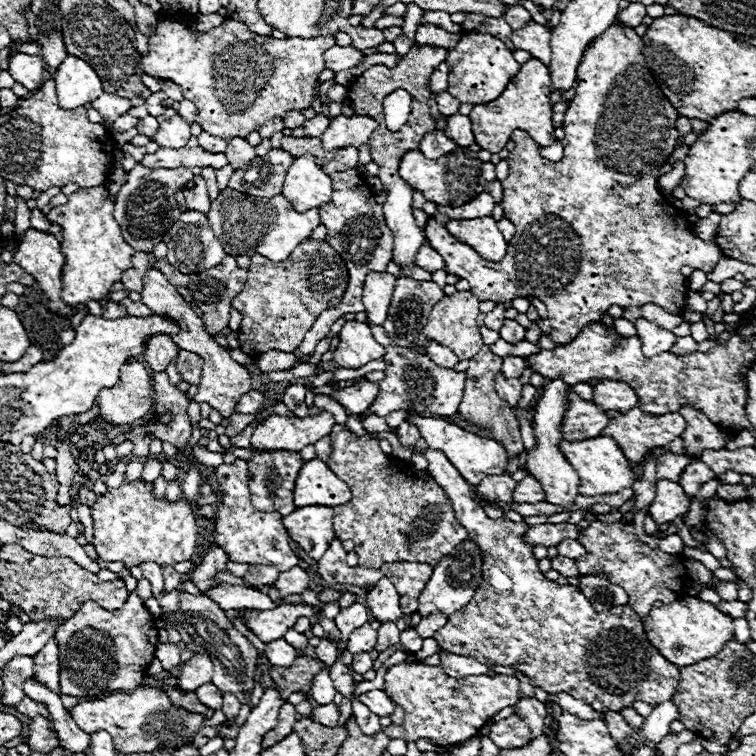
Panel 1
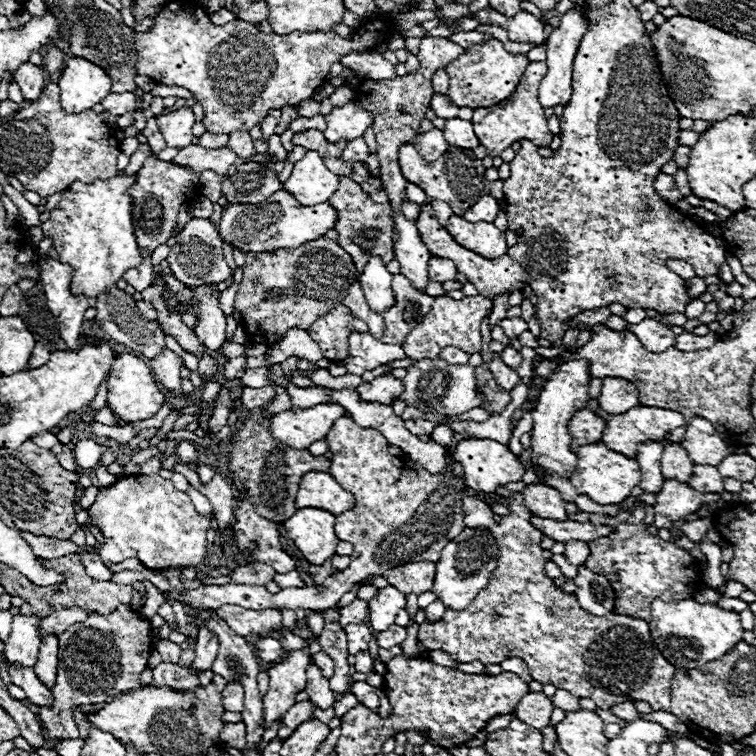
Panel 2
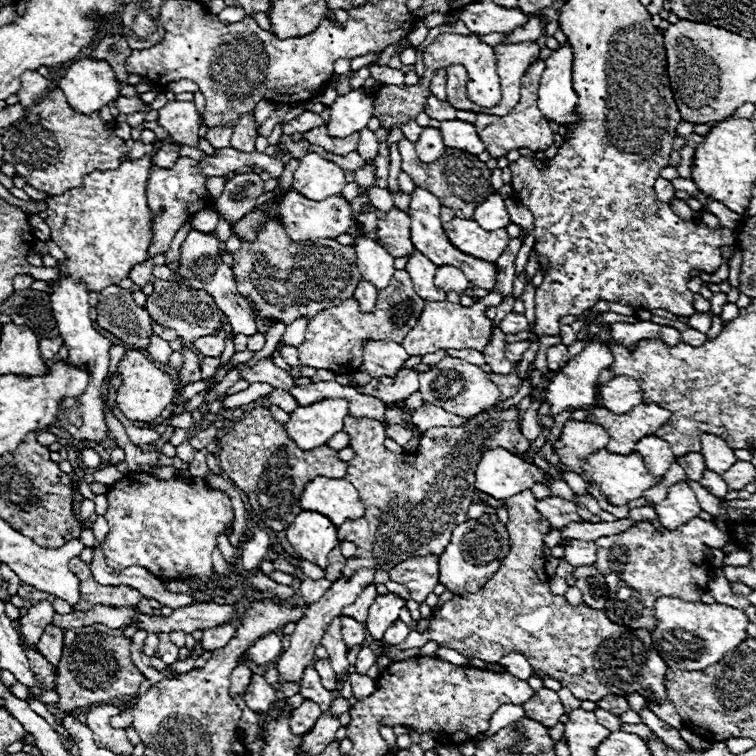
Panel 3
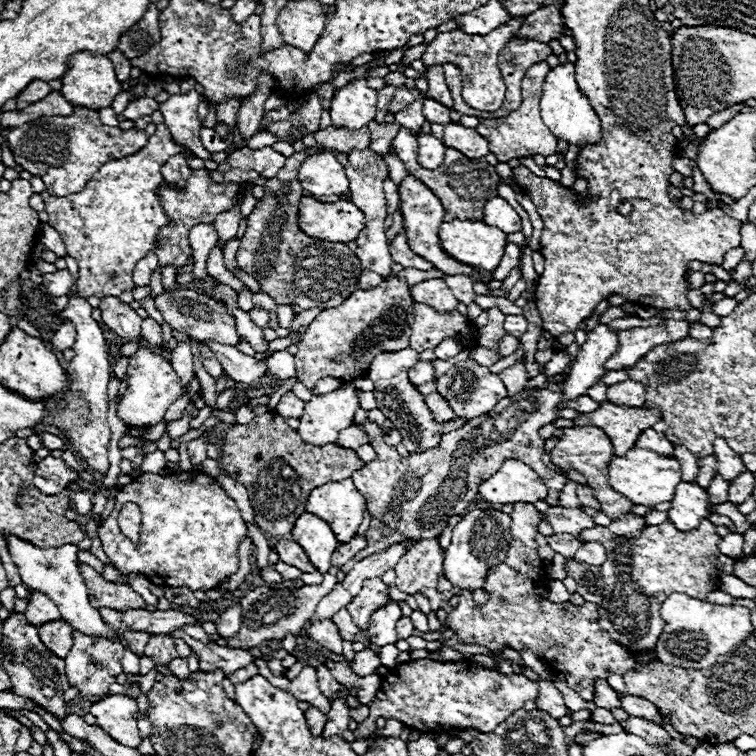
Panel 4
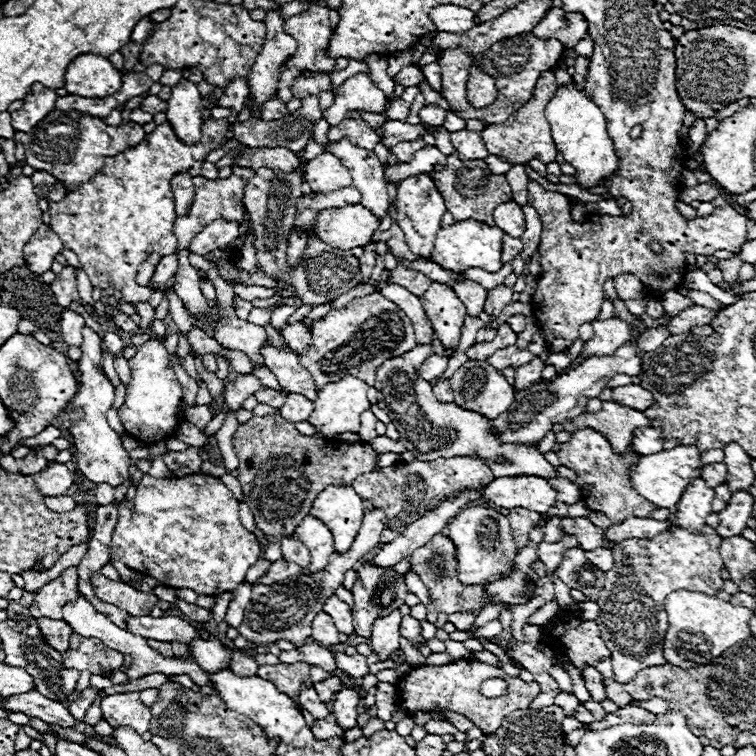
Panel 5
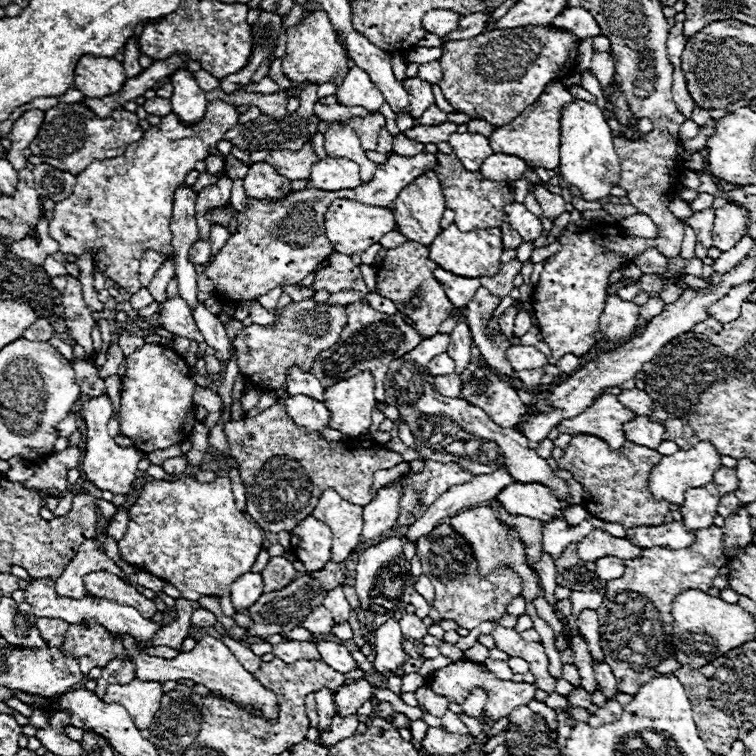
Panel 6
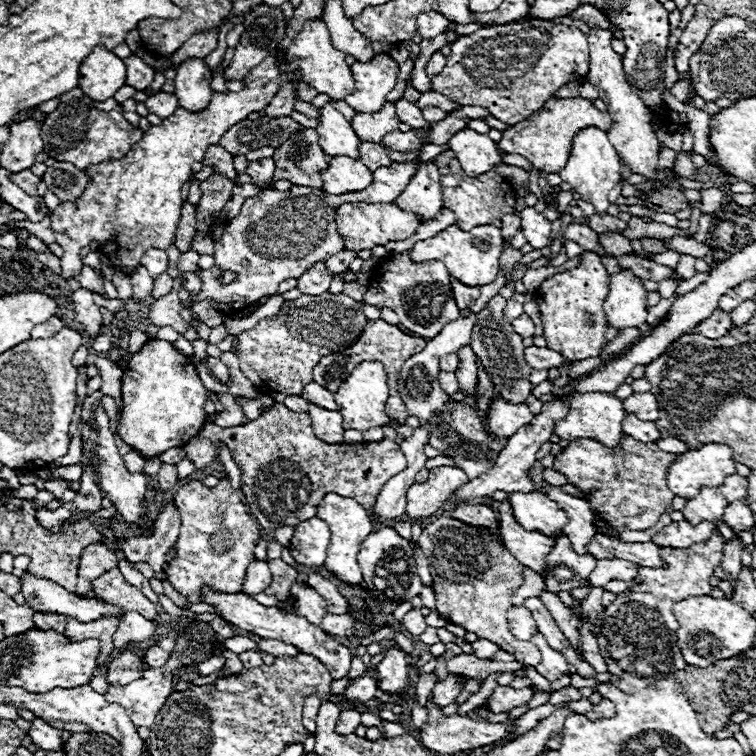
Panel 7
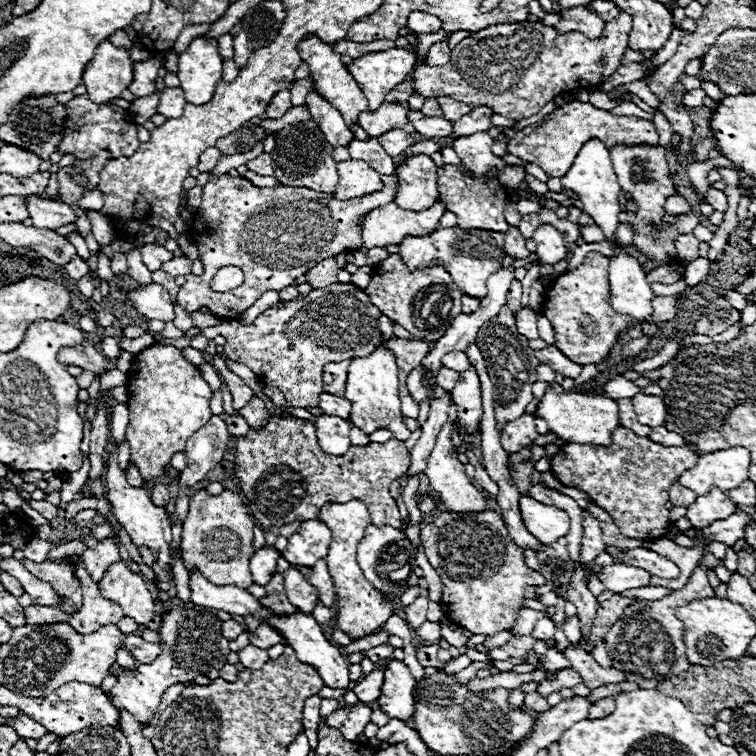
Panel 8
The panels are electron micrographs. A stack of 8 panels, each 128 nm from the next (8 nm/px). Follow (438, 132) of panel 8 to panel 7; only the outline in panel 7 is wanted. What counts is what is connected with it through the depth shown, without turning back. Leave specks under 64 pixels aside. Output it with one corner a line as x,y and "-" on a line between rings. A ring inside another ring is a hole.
398,98
394,104
398,108
398,118
402,122
410,124
412,128
430,128
430,124
422,116
422,110
418,106
414,106
412,102
408,102
406,98

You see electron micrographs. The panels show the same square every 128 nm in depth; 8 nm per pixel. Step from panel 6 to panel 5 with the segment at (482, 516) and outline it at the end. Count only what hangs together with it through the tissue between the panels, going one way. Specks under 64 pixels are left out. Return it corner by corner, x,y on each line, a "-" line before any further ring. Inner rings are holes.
482,506
464,508
454,520
450,520
450,540
454,540
456,546
458,580
466,586
486,584
504,578
516,556
514,536
508,518
492,508

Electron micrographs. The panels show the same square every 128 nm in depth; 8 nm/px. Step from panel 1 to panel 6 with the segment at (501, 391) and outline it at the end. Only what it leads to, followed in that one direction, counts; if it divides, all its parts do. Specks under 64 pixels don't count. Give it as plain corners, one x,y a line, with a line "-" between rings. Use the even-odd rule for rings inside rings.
512,260
508,264
502,264
500,266
500,272
498,276
492,276
492,278
482,278
482,286
488,288
488,292
494,292
494,296
508,296
510,290
514,288
512,286
512,280
514,276
520,272
522,264
518,264
518,260

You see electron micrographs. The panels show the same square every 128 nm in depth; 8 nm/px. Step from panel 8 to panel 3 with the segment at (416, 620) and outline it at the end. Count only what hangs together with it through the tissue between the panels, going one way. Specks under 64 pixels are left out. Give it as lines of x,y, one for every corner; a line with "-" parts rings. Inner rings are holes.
396,620
388,630
386,630
386,636
382,636
382,644
400,644
406,640
410,628
402,622
402,620

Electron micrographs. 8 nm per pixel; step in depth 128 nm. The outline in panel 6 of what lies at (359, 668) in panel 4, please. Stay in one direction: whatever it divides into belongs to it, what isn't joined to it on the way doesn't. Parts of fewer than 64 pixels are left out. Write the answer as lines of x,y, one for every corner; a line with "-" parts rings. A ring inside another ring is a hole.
320,640
318,642
318,652
322,654
322,660
326,664
330,664
334,670
348,674
352,670
356,670
356,662
350,656
350,650
338,642
328,642
328,640

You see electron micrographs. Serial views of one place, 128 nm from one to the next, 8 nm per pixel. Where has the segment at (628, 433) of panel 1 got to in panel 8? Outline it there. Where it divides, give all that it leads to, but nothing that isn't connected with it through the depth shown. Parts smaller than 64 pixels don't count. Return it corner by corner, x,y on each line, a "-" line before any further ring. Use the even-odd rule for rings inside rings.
552,388
540,398
536,414
548,422
550,432
554,432
564,442
580,442
580,444
598,444
608,446
612,442
612,432
618,424
618,404
606,396
590,396
578,392
556,392

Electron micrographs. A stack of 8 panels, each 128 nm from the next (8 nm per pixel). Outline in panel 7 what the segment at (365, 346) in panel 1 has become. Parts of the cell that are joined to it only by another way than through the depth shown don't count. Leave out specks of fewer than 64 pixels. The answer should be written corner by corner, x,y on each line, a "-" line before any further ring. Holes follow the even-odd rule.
470,314
466,318
458,318
446,324
446,328
436,338
428,340
422,352
410,356
410,360
406,360
406,364
402,366
402,372
398,372
398,392
402,402
406,404
408,414
416,416
422,426
430,424
432,430
430,430
428,444
440,450
446,458
450,458
462,472
466,472
470,480
474,476
480,476
488,468
492,468
498,452
502,452
502,448
508,444
508,438
502,440
502,438
488,436
478,412
466,402
450,400
450,396
446,396
446,392
442,392
440,384
436,382
438,360
450,352
456,352
460,346
470,344
470,332
474,322
476,322
476,314
-
422,372
426,374
428,382
422,382
-
536,460
534,468
530,468
530,476
534,476
534,484
538,484
566,512
568,522
564,524
562,534
570,538
570,542
578,554
586,554
586,544
596,534
596,528
594,528
596,514
592,512
590,504
586,500
564,492
562,486
552,486
552,484
544,482
542,470
544,470
544,466
540,464
540,460

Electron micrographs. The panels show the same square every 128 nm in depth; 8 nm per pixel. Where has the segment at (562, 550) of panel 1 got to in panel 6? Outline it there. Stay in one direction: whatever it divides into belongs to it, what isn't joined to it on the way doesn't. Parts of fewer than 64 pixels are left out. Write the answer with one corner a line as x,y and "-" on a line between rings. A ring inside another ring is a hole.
616,556
598,558
598,560
596,560
596,574
598,574
598,580
600,580
600,582
614,580
614,578
618,578
618,576
624,574
624,564
622,564
622,560
616,558

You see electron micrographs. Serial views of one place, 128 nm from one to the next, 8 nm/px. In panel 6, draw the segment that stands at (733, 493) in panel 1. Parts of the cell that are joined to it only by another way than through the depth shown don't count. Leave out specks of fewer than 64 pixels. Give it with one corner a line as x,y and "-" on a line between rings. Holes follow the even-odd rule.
706,484
702,488
690,488
686,492
686,500
680,506
682,522
686,530
702,530
712,526
712,518
716,516
716,506
720,500
720,492
714,484

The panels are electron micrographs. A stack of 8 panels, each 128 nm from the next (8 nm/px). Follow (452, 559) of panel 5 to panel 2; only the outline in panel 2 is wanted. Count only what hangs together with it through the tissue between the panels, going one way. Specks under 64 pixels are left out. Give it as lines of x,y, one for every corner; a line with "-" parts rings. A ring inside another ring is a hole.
410,562
404,566
398,566
394,570
386,570
382,578
406,594
422,594
432,590
436,574
434,562

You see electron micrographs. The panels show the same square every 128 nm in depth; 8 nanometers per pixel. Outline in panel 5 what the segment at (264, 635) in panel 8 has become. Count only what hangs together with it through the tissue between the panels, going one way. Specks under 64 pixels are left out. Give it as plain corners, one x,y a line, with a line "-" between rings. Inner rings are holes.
304,644
292,652
282,652
280,656
282,664
292,664
292,662
308,662
308,664
316,664
326,672
336,672
336,660
334,654
320,646
320,644

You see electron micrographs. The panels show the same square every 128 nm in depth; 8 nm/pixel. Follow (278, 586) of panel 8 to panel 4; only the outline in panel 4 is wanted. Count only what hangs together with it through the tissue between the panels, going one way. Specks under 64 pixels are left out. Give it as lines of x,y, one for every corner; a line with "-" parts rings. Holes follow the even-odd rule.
278,560
278,562
274,564
274,568
284,576
284,580
296,580
296,578
302,576
302,572
300,572
298,568
294,568
294,566
290,566
290,564
284,564
282,560

